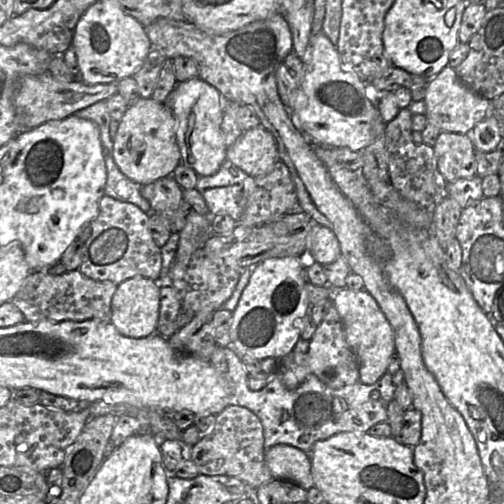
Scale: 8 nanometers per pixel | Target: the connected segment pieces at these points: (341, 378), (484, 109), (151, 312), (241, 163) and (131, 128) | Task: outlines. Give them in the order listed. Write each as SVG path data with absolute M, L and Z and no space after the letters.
M331 306L309 341L306 353L293 353L279 359L277 374L288 389L297 388L310 374L314 374L325 385L337 389L359 381L357 359L349 347L343 323L334 306Z
M448 65L428 82L424 101L427 121L436 125L442 132L466 134L486 116L495 115L491 100L484 98L464 84L457 76L455 69Z
M135 276L117 285L110 322L123 336L144 338L156 332L159 307L158 283Z
M262 125L244 131L228 147L227 159L249 176L265 175L279 160L275 138Z
M141 97L127 108L119 122L113 140L114 161L125 176L141 186L171 176L181 163L175 132L176 118L172 110L153 98Z

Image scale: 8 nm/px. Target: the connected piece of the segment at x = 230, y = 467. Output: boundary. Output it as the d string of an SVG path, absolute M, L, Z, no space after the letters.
M230 404L218 415L213 428L192 447L186 447L200 474L236 477L257 489L273 478L264 460L264 430L260 419L249 409Z

